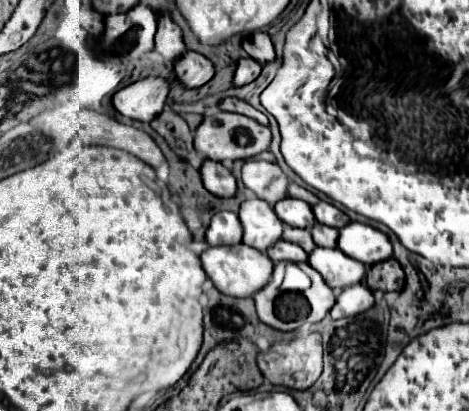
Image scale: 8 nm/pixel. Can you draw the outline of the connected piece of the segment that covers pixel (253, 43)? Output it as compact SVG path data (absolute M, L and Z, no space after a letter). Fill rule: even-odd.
M258 31L258 33L252 33L252 35L244 37L242 47L244 47L244 51L246 51L254 61L258 61L258 63L262 63L262 65L276 59L276 55L274 55L274 45L272 45L268 33Z

